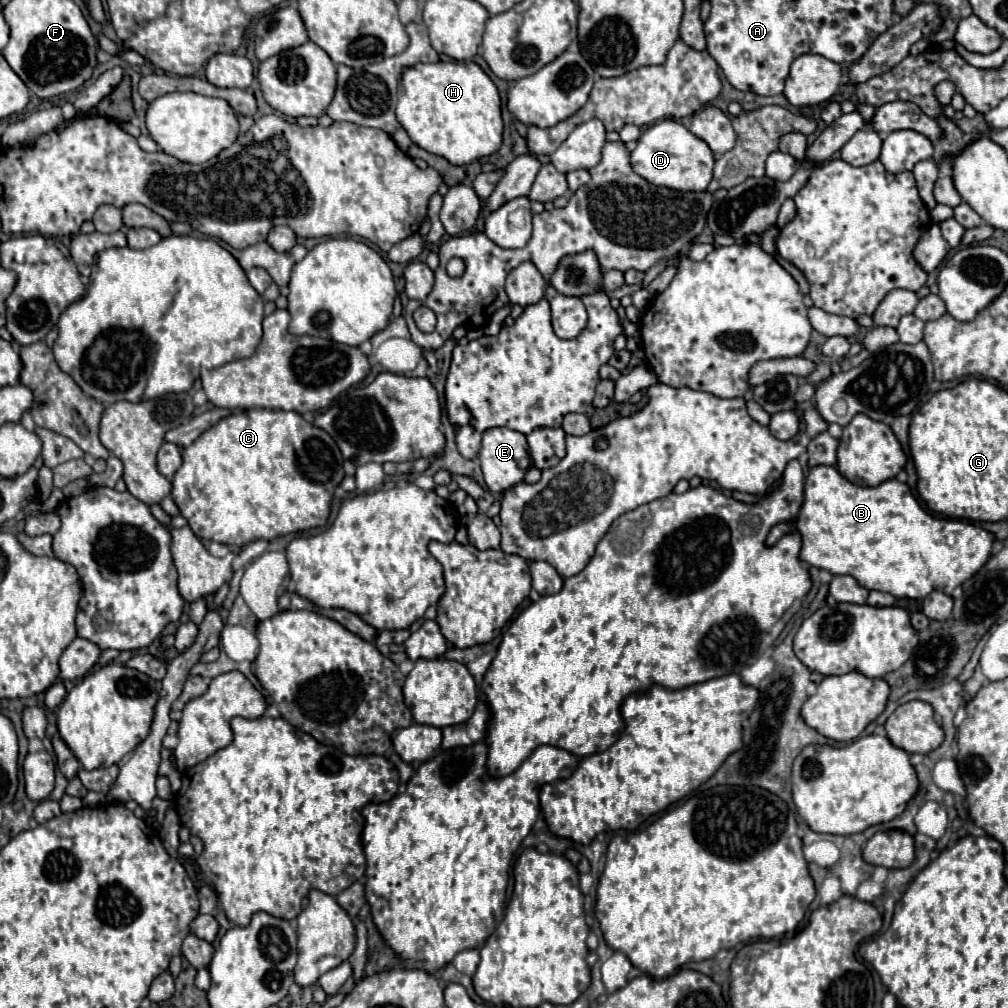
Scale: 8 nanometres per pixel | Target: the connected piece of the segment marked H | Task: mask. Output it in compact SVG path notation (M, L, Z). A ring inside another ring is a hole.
M473 61L417 63L401 76L397 119L411 141L455 165L469 165L501 147L501 99L495 83Z

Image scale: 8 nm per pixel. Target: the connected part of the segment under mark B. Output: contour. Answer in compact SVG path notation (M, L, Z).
M813 467L805 477L805 497L803 507L795 521L779 523L767 537L767 545L773 545L783 533L799 531L803 537L801 559L813 567L827 569L833 575L853 575L867 589L877 589L891 593L895 597L923 599L933 589L951 595L955 587L971 579L991 557L991 547L995 535L977 527L973 523L961 520L942 519L925 511L911 489L897 481L889 479L877 487L859 487L847 481L835 467Z

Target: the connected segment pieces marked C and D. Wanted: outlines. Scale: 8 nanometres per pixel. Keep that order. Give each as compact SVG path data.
M249 409L221 419L183 449L183 465L173 477L171 495L197 537L243 547L257 539L271 541L287 533L323 527L331 511L333 491L343 477L343 455L323 429L307 423L295 411Z
M659 121L649 127L631 151L631 167L651 185L669 187L677 191L705 191L713 179L713 153L699 137L677 121Z

